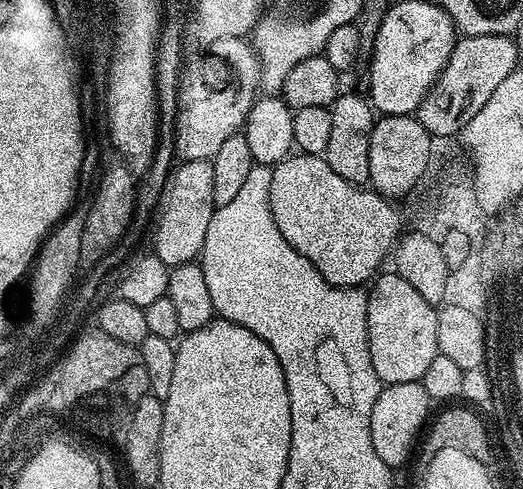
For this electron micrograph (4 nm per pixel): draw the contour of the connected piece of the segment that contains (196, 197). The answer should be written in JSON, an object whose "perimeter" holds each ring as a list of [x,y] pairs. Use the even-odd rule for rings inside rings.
{"perimeter":[[[181,160],[169,173],[166,179],[166,187],[162,187],[162,195],[156,208],[154,218],[156,245],[154,245],[154,252],[158,255],[158,259],[162,259],[162,263],[166,263],[169,267],[196,261],[206,243],[206,230],[210,227],[210,219],[216,208],[218,207],[214,203],[214,167],[212,162]]]}

